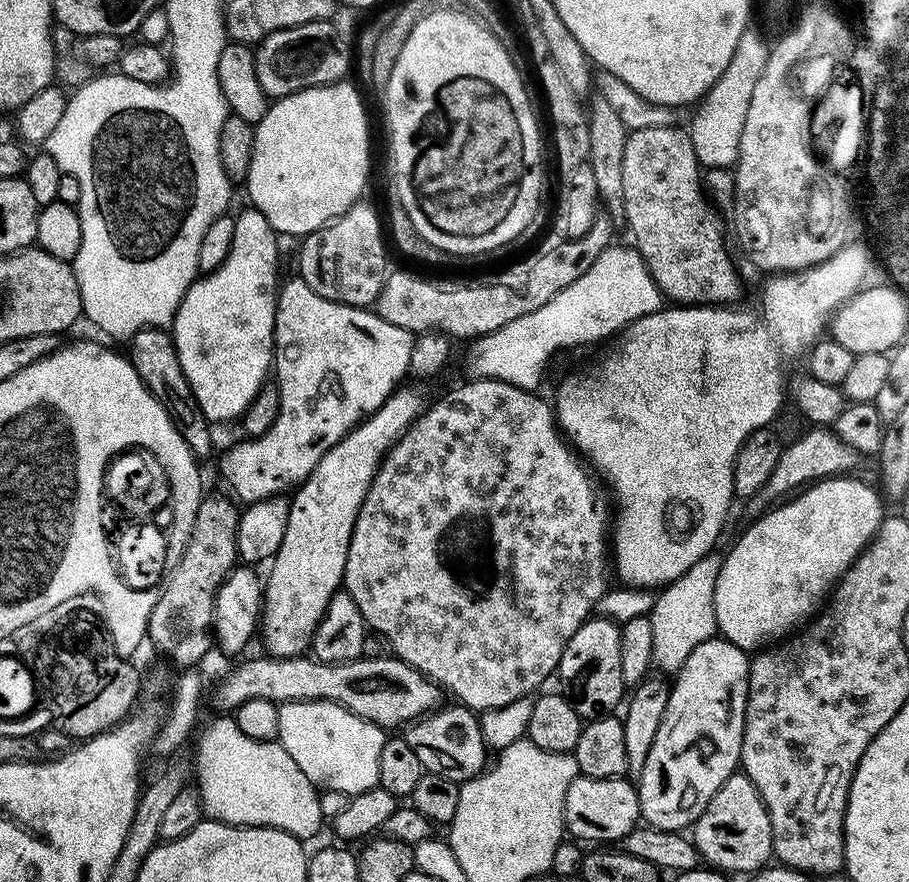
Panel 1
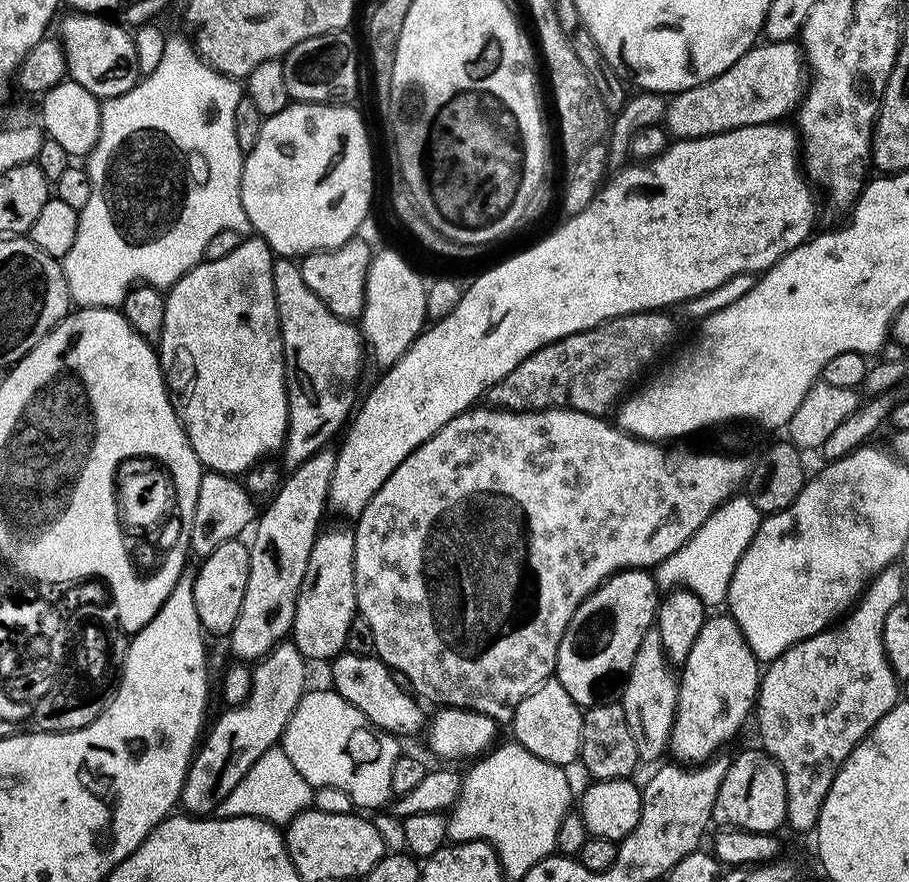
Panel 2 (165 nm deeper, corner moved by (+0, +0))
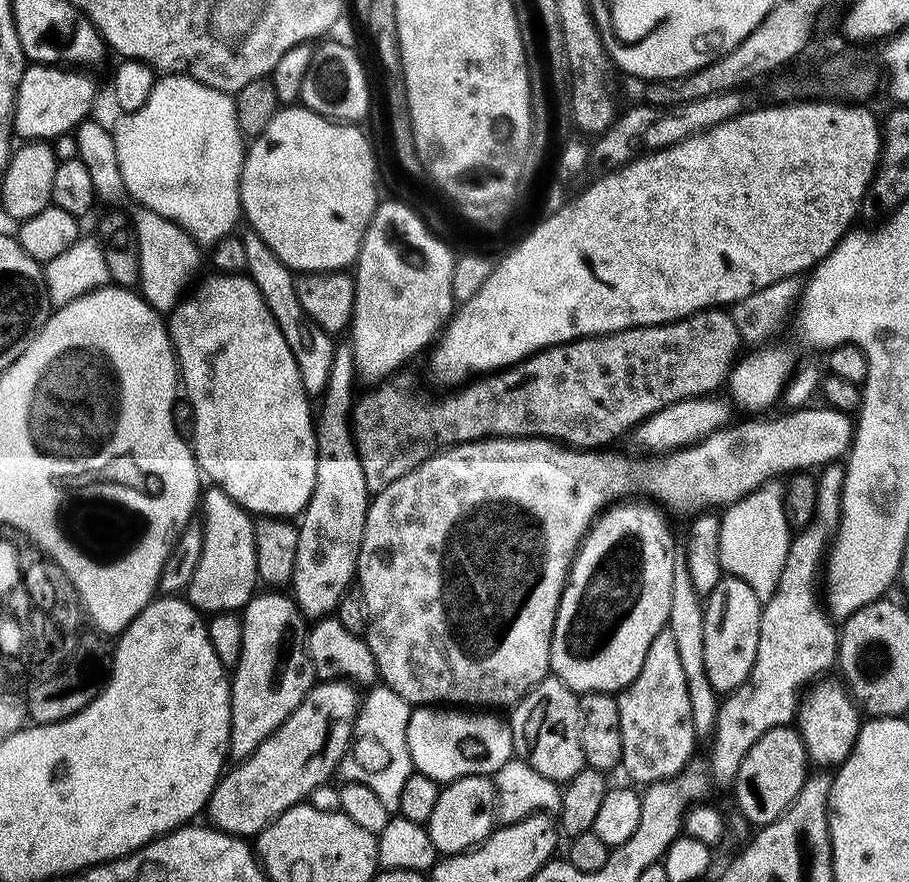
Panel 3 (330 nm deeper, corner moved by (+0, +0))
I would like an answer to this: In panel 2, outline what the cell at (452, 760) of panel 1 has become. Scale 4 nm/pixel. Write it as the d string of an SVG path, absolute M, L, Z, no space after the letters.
M345 650L331 661L330 667L331 687L339 696L346 698L346 702L353 704L368 719L368 723L381 733L405 738L404 736L414 735L420 727L420 731L425 727L426 712L424 716L423 710L420 709L421 701L397 679L392 669L379 656L359 656Z

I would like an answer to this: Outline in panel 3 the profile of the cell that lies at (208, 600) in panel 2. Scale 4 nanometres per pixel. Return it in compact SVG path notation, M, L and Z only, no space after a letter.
M212 486L202 496L202 554L186 589L186 599L204 614L236 612L247 606L258 588L253 517L236 504L221 488Z

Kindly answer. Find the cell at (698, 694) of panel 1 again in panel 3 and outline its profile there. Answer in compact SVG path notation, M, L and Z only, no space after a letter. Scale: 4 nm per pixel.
M725 575L714 586L712 592L707 593L704 606L704 625L706 626L706 678L710 678L710 686L714 686L717 694L733 692L738 685L746 682L750 670L758 654L758 630L760 629L760 610L762 602L758 594L742 578Z

